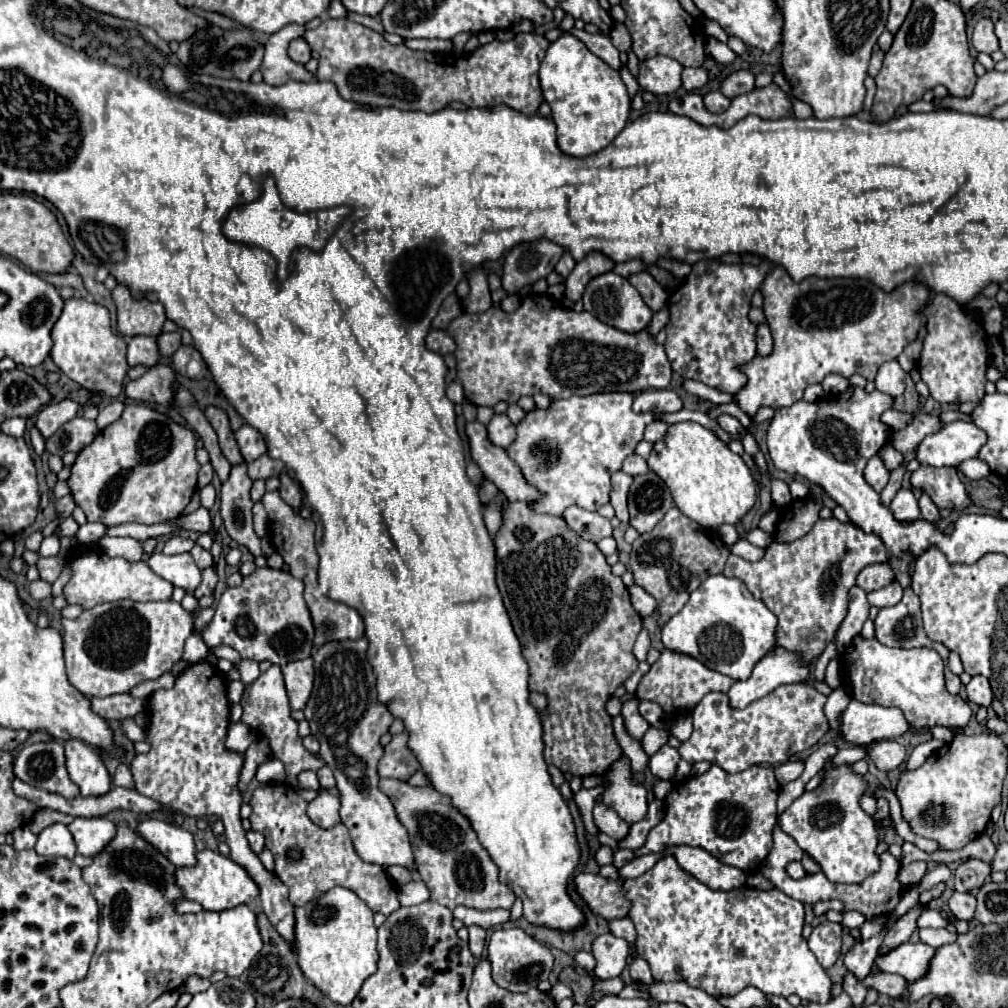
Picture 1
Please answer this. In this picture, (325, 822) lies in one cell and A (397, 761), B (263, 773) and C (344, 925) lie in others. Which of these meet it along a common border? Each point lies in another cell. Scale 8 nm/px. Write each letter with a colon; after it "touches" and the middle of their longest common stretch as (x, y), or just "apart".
A: apart
B: apart
C: apart

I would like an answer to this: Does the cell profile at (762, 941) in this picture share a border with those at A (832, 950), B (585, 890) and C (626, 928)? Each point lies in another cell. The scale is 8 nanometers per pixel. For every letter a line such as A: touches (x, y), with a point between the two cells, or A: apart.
A: touches (814, 955)
B: touches (626, 897)
C: touches (635, 930)

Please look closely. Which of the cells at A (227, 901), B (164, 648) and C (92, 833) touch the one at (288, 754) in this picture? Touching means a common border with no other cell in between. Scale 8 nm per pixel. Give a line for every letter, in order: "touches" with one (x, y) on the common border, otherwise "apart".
A: apart
B: apart
C: apart

